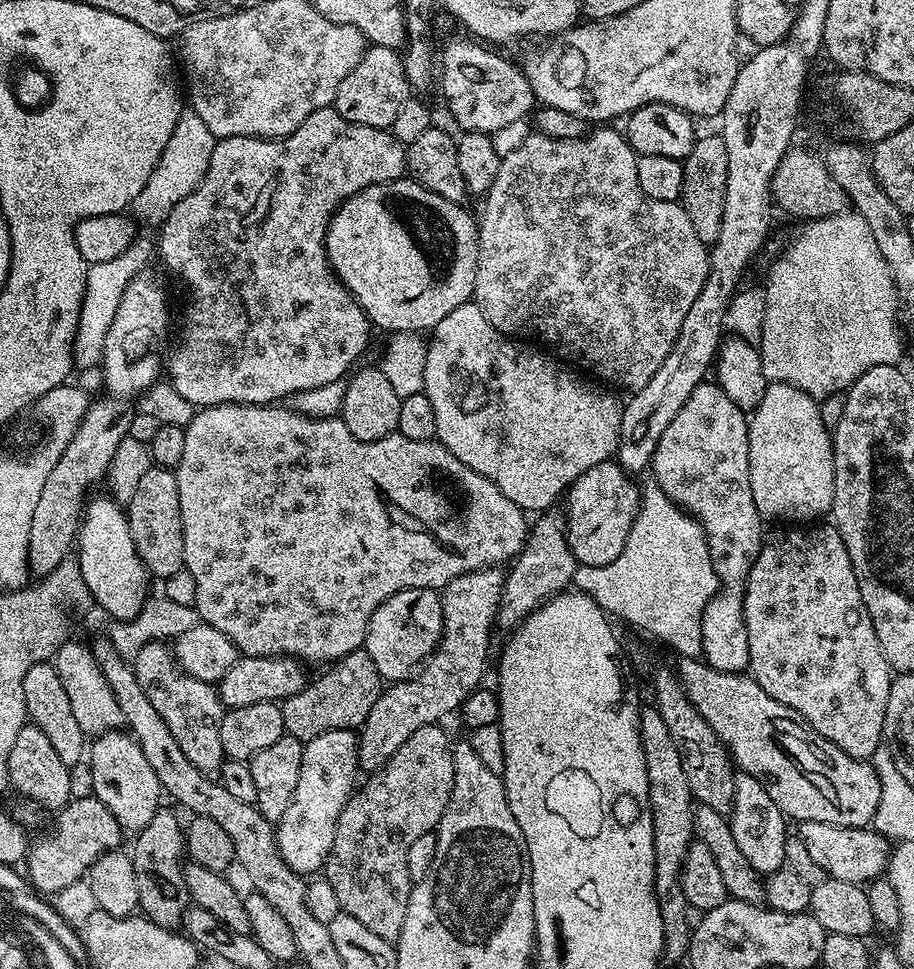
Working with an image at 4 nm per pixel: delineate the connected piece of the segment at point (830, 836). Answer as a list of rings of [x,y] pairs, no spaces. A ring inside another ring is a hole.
[[[802,820],[798,824],[798,834],[806,850],[818,861],[818,866],[822,866],[825,877],[864,886],[877,879],[887,869],[890,841],[871,826],[851,828]]]

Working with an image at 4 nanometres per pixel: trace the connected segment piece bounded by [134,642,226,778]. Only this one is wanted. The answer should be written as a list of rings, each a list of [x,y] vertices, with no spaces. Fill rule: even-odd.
[[[164,642],[144,646],[135,658],[134,667],[146,698],[150,698],[154,710],[162,714],[162,722],[170,726],[170,734],[174,734],[174,742],[178,742],[182,754],[186,754],[202,774],[219,777],[220,767],[226,759],[222,750],[222,718],[226,709],[220,701],[219,691],[213,685],[186,674],[173,649]]]

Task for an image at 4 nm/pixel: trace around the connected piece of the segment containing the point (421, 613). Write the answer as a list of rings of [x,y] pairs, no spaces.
[[[411,588],[386,598],[386,602],[374,610],[366,630],[363,651],[374,658],[381,681],[407,680],[440,647],[443,637],[444,615],[440,592],[435,588]]]

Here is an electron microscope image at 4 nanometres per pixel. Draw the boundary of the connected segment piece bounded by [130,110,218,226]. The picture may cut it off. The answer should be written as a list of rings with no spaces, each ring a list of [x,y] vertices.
[[[191,110],[181,111],[178,122],[174,126],[174,134],[170,134],[170,142],[166,142],[166,150],[162,150],[162,158],[158,158],[158,166],[154,166],[154,174],[146,182],[142,194],[133,200],[130,212],[141,225],[159,226],[170,214],[170,210],[186,194],[190,194],[202,182],[206,174],[206,166],[210,166],[210,154],[214,150],[218,137],[210,134],[206,122],[198,118]]]

